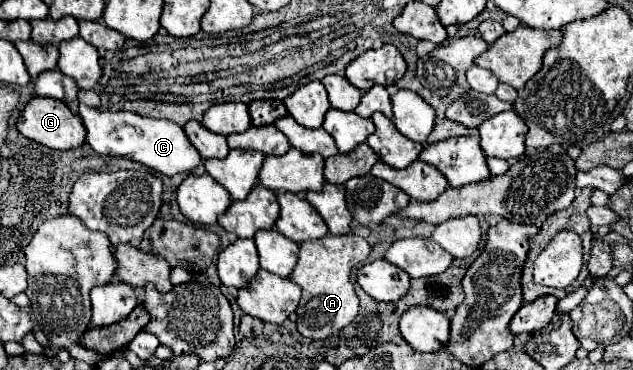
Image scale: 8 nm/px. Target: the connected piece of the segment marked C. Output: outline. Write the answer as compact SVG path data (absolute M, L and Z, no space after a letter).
M80 104L78 114L86 128L86 142L100 156L124 156L154 168L160 174L174 176L178 172L190 172L200 164L200 154L194 150L182 126L170 120L154 120L134 112L110 112L96 110Z

